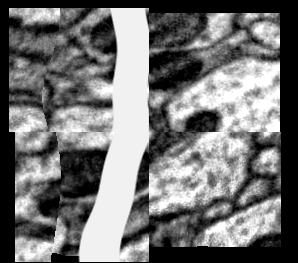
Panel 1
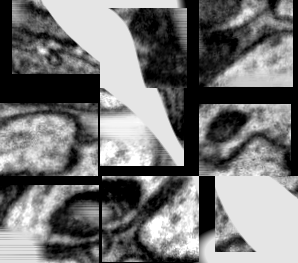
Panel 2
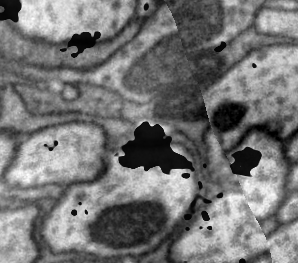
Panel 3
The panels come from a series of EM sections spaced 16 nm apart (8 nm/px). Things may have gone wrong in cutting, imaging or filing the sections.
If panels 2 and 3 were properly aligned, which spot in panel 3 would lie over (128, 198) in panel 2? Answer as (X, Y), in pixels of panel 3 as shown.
(154, 221)

